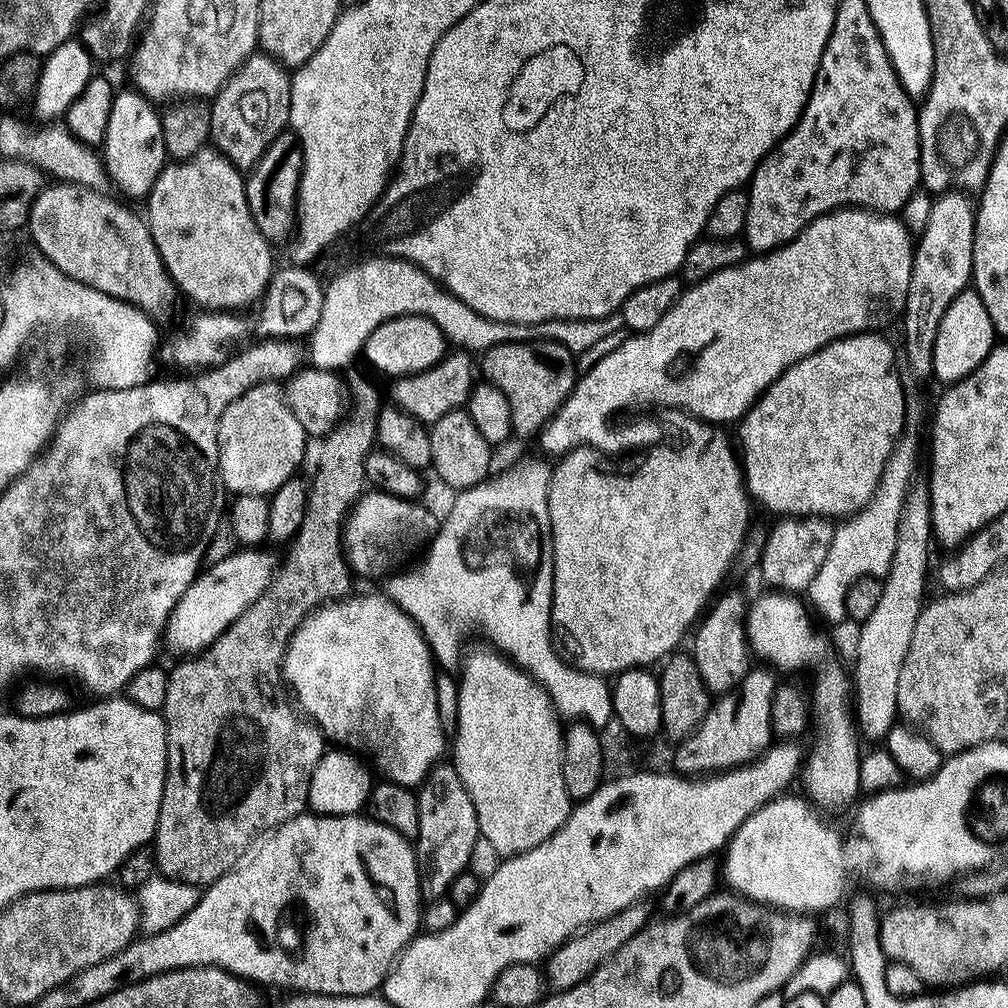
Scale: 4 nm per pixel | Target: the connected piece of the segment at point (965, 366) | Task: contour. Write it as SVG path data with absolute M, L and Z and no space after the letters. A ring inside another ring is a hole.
M975 290L958 294L958 298L950 302L950 310L942 314L942 322L938 326L938 342L932 359L935 379L944 380L943 383L949 385L966 378L971 372L978 370L978 366L982 366L997 340L990 314L986 314L986 306L982 306L979 294Z

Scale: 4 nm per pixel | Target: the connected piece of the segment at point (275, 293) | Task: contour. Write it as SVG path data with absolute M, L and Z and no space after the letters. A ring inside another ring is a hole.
M296 264L290 265L289 268L277 267L255 309L257 337L311 337L324 309L324 290L325 285L322 280L320 284L319 278L308 268L299 268Z

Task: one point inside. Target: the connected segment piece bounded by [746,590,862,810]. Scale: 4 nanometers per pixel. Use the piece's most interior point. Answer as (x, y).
(780, 630)

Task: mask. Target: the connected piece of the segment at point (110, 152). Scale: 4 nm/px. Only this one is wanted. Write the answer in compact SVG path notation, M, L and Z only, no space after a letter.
M117 91L114 98L110 123L106 125L106 138L102 145L102 159L111 187L117 188L121 197L146 198L154 182L158 182L158 174L163 170L169 155L162 142L161 113L157 105L138 91L127 91Z

